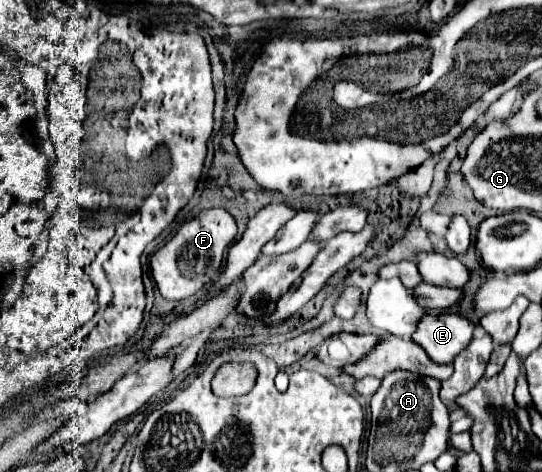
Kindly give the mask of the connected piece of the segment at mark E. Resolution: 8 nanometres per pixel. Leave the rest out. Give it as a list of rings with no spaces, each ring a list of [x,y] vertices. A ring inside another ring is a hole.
[[[428,312],[420,320],[416,334],[412,334],[412,340],[416,340],[434,362],[452,364],[470,344],[472,332],[474,324],[462,314]]]

